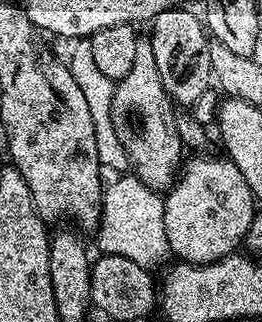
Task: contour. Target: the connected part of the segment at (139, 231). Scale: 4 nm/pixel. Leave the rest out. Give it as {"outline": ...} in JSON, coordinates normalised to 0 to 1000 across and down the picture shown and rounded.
{"outline":[[[485,537],[462,547],[450,547],[439,556],[447,559],[439,559],[427,571],[420,565],[397,584],[393,624],[389,624],[389,661],[385,661],[385,674],[378,677],[378,696],[363,714],[363,736],[370,736],[370,767],[374,767],[370,780],[382,789],[485,798],[492,807],[515,811],[523,823],[538,823],[542,832],[553,832],[573,842],[595,839],[592,829],[615,820],[618,820],[615,826],[626,826],[649,807],[649,798],[653,798],[653,789],[649,789],[653,780],[641,761],[641,739],[630,727],[626,609],[611,596],[569,587],[569,581],[550,575],[550,568],[538,565],[531,553],[515,550],[511,540]]]}

